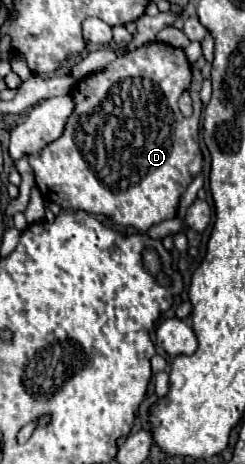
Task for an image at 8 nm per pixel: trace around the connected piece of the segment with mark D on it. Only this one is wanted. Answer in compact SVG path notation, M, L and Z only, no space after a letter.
M146 43L124 57L118 57L100 71L80 79L72 87L74 111L68 117L64 133L48 143L40 155L30 155L30 167L42 197L60 205L64 211L86 211L92 215L106 215L118 225L132 225L138 231L172 219L178 211L180 195L202 169L202 155L198 147L198 127L202 101L196 91L190 91L194 113L184 117L178 109L178 99L190 89L192 71L182 49L168 43Z

